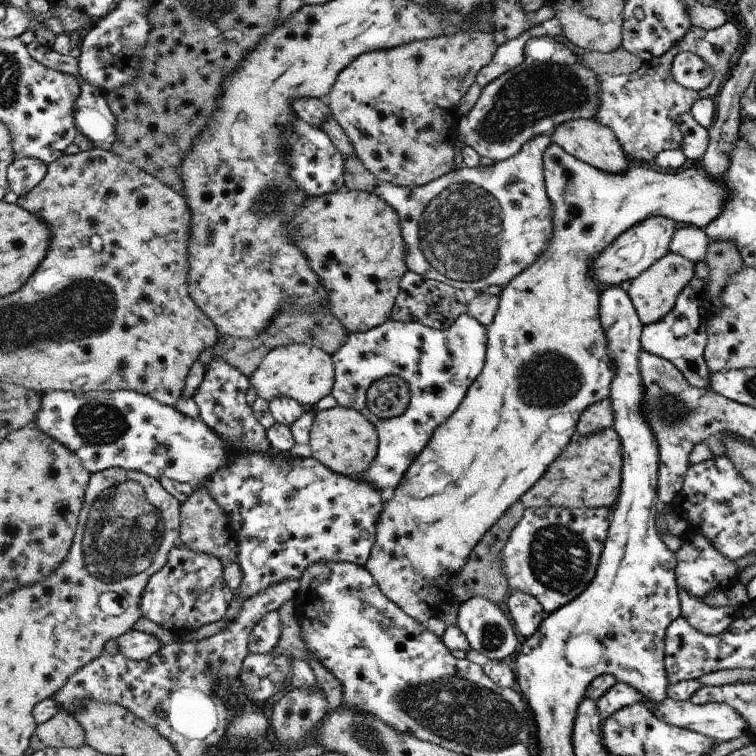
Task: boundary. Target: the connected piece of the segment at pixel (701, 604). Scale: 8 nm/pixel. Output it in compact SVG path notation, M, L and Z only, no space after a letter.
M679 590L678 596L680 597L681 617L706 636L722 634L734 622L737 613L735 608L729 606L712 608L702 599L696 598L684 590Z

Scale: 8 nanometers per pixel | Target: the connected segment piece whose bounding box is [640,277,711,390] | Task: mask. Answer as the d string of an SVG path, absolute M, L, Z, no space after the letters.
M694 277L678 294L674 308L662 320L643 325L640 337L642 350L672 362L682 372L682 376L686 378L688 384L694 388L700 388L700 390L709 388L711 377L704 356L707 343L707 323L710 318L707 317L704 309L706 296L703 293L706 292L706 289L707 282Z

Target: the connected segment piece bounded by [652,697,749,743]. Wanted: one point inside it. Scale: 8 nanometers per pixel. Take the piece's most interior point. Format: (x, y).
(719, 721)

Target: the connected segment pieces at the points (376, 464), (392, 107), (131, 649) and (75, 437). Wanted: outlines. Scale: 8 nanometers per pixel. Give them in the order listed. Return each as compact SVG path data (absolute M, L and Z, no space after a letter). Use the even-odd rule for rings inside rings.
M466 312L458 316L448 330L424 326L421 322L393 321L363 333L349 333L343 345L333 354L335 378L332 396L338 405L361 412L377 430L379 445L374 462L361 474L379 492L389 493L402 482L408 466L424 450L434 430L450 418L460 406L470 385L483 372L487 328ZM394 374L406 381L411 398L406 412L397 417L379 419L366 404L366 392L378 378Z
M466 30L466 32L456 32L452 36L436 36L436 38L424 38L424 40L406 42L406 44L390 48L390 50L364 52L364 54L360 54L358 58L355 58L338 74L336 82L332 85L325 101L329 106L331 117L340 124L342 130L344 130L346 136L350 139L354 152L360 159L360 162L364 164L366 170L369 170L378 181L389 182L390 184L394 184L394 186L403 186L404 188L424 186L448 174L451 170L458 168L456 166L456 158L454 157L456 140L459 138L456 128L458 128L458 122L460 122L462 116L459 113L458 104L460 104L460 100L464 98L470 86L474 84L478 72L494 58L497 48L498 46L494 44L493 32L472 32L472 30Z
M134 629L118 637L116 642L120 653L135 661L148 660L162 648L162 644L158 642L158 638L154 638L154 635Z
M54 390L42 393L41 397L41 410L38 410L32 426L38 427L38 430L42 430L50 438L66 446L91 475L118 467L127 471L143 472L157 479L166 477L170 480L190 482L196 485L205 477L215 474L220 466L228 466L228 462L236 457L232 446L226 440L222 440L202 420L192 420L182 414L176 406L166 406L150 396L134 391L119 390L99 393L89 390L86 393L73 393Z

